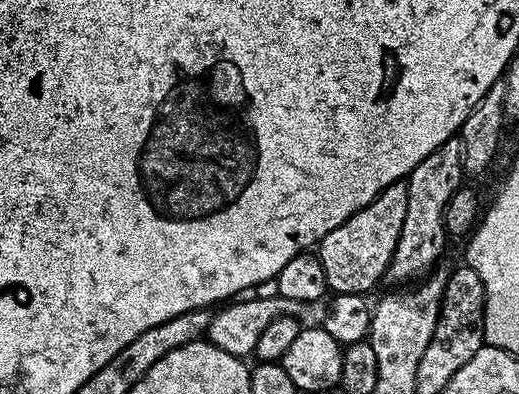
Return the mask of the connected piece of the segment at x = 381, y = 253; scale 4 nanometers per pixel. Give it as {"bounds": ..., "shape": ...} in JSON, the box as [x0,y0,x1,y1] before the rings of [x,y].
{"bounds":[321,175,410,290],"shape":[[[410,175],[397,178],[373,198],[361,210],[357,210],[345,222],[341,222],[321,245],[324,262],[328,264],[332,285],[336,288],[353,288],[363,290],[374,280],[383,265],[387,263],[387,255],[395,241],[401,218],[405,214],[405,206],[409,206]]]}

